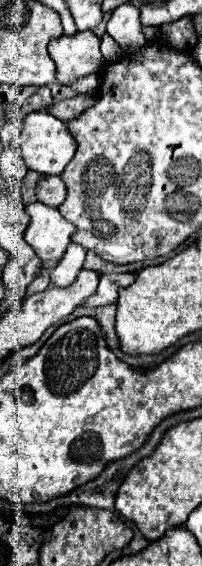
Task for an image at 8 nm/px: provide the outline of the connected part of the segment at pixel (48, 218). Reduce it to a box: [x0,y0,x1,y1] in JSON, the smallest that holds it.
[27,203,77,263]

